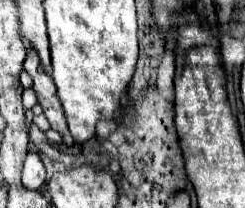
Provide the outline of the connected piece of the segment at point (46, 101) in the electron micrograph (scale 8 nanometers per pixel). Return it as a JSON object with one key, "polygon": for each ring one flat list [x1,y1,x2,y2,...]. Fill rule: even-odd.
{"polygon":[[29,47,29,55,25,59,25,69,33,77,33,89,37,93,37,101,43,107,43,113,47,115,47,119,51,123,51,129,59,131,61,137,63,137,63,141,65,141,65,145,71,147,75,143,75,139,69,133,67,119,65,119,65,113,63,113,63,107,61,107,61,101,57,97,57,87,53,83,53,77,47,75,41,69,39,57,35,55,35,51,31,47]]}

